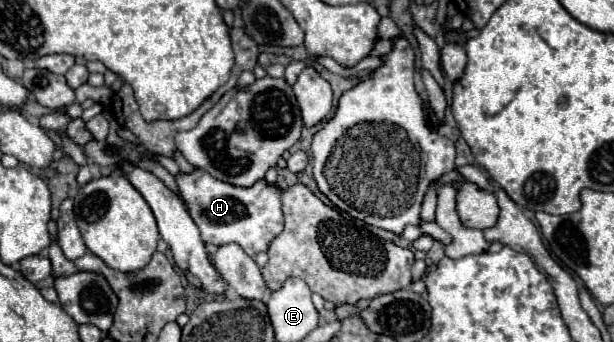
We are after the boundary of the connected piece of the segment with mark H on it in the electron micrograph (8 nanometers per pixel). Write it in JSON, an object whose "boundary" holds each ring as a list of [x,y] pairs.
{"boundary":[[[195,168],[191,174],[177,172],[175,180],[179,186],[181,200],[185,202],[193,222],[201,230],[203,242],[215,246],[235,242],[251,258],[255,258],[257,252],[265,252],[271,240],[283,232],[283,210],[281,210],[283,190],[279,186],[269,186],[267,180],[259,180],[249,188],[241,188],[217,180],[201,168]]]}

